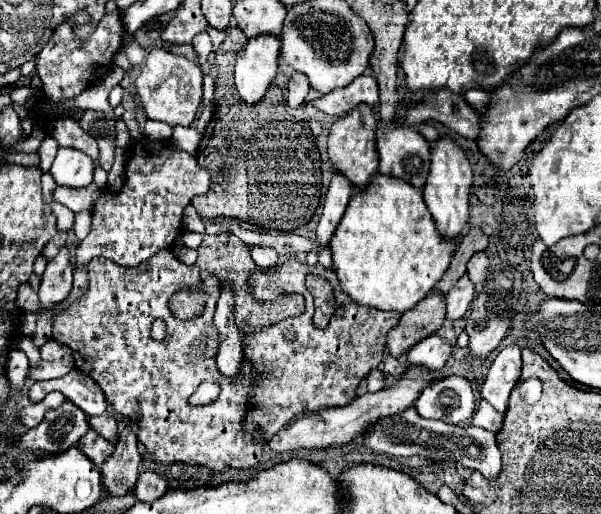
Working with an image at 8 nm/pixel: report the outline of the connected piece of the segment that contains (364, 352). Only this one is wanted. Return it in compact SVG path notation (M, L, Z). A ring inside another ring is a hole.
M169 250L157 252L153 258L141 262L137 268L125 268L107 258L91 258L91 262L87 264L87 276L89 276L87 292L77 302L55 314L51 338L73 350L75 368L83 370L83 374L91 376L101 386L107 402L117 414L129 418L131 422L137 422L139 426L137 438L139 442L145 444L147 454L153 462L199 464L217 472L225 468L251 468L259 464L265 452L263 446L267 444L269 436L277 434L291 418L305 412L317 412L323 408L349 404L355 398L355 390L359 382L369 374L371 368L377 368L381 364L383 350L385 350L385 336L393 326L397 326L401 318L399 312L383 312L377 308L355 304L341 290L335 270L329 270L321 264L307 266L299 258L289 258L277 268L267 268L267 270L257 268L247 282L249 292L255 296L255 300L271 302L283 294L303 294L307 300L307 308L301 316L285 318L277 324L269 324L269 328L243 332L243 364L239 368L239 376L225 378L215 364L219 352L219 332L213 324L215 304L219 298L217 278L209 276L209 280L205 280L205 290L207 290L205 312L191 320L179 320L171 314L167 306L169 296L179 288L201 284L201 278L199 278L197 264L185 266L177 258L173 258ZM309 272L327 278L329 282L333 282L335 288L337 310L333 314L333 322L325 330L315 328L311 322L313 296L305 288L305 276ZM157 318L167 324L167 336L163 342L151 338L151 324ZM283 328L293 328L297 332L297 340L287 342L281 334ZM205 380L215 380L221 384L219 400L211 406L189 406L191 394Z

